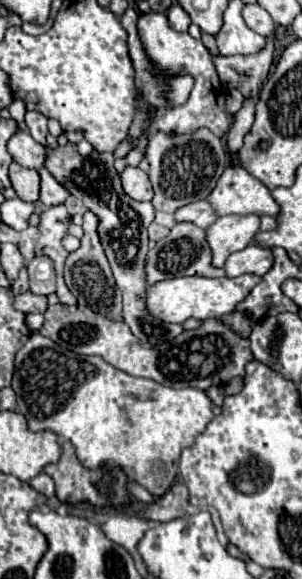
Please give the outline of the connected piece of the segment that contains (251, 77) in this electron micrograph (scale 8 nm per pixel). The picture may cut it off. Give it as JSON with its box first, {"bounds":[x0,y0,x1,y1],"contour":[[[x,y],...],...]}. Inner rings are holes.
{"bounds":[213,33,275,97],"contour":[[[275,33],[267,35],[267,45],[255,55],[233,55],[233,57],[213,57],[221,83],[229,89],[239,89],[245,97],[255,97],[261,83],[265,81],[273,63]]]}

